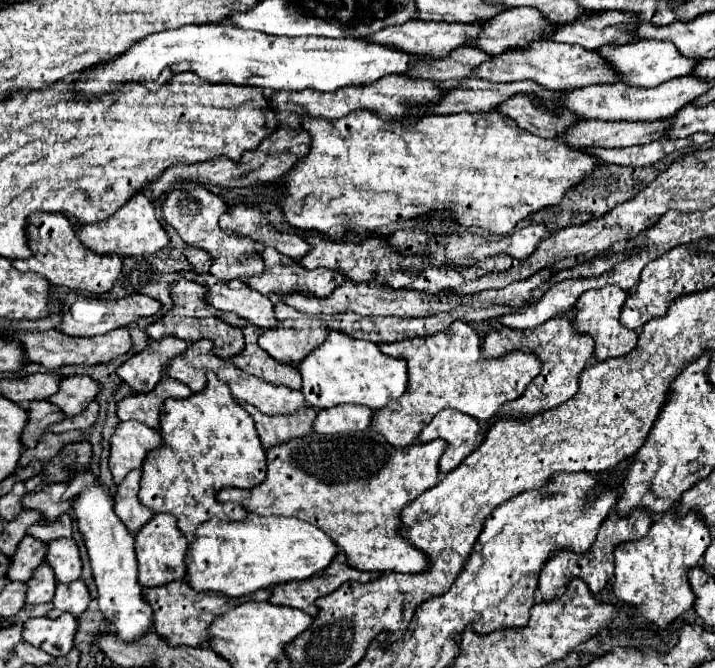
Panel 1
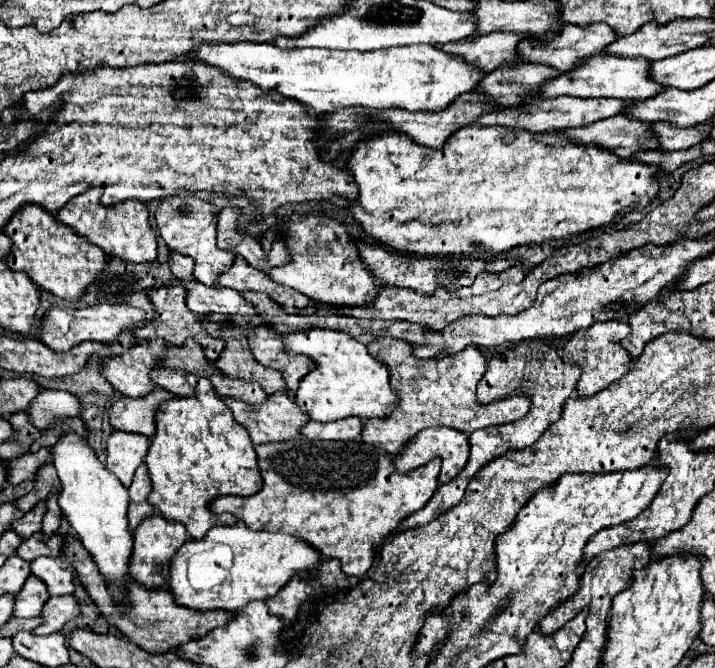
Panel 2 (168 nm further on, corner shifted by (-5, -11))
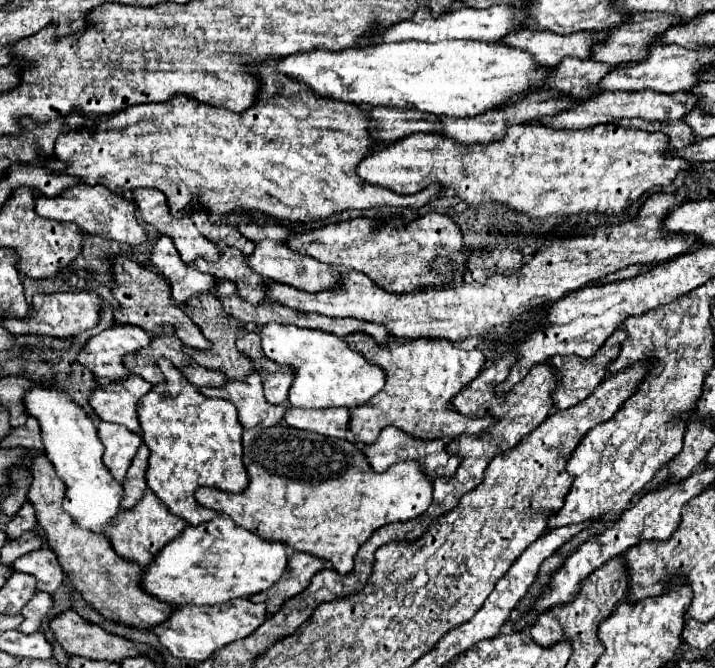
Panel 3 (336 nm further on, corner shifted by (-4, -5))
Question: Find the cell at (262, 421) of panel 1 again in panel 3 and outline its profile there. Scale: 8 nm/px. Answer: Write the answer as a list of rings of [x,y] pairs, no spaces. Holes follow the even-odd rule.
[[[252,373],[248,379],[236,381],[230,379],[220,389],[200,387],[200,393],[206,397],[220,397],[228,399],[238,409],[238,421],[244,429],[268,429],[278,425],[284,419],[284,413],[288,407],[284,405],[272,405],[266,401],[262,393],[262,377],[258,373]]]

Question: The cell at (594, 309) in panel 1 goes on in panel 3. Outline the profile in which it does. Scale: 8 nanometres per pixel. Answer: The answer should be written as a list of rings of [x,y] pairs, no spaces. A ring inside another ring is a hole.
[[[616,329],[614,335],[602,345],[602,349],[600,349],[592,359],[582,359],[582,357],[576,357],[576,355],[570,355],[570,357],[554,355],[554,357],[550,359],[550,365],[552,365],[554,369],[558,369],[560,379],[562,379],[560,385],[562,385],[562,389],[564,389],[564,391],[554,389],[554,393],[552,393],[554,405],[556,405],[558,409],[566,409],[566,407],[578,405],[580,401],[584,401],[586,397],[590,397],[592,391],[606,379],[606,375],[608,375],[608,365],[620,355],[620,345],[622,345],[624,339],[626,339],[626,331],[624,331],[624,329]]]

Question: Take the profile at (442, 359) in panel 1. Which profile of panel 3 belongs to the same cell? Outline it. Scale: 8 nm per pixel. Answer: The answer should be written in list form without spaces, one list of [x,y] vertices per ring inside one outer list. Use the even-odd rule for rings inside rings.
[[[348,335],[346,341],[350,341],[358,353],[364,353],[370,363],[380,365],[386,373],[386,385],[380,393],[374,395],[374,401],[370,401],[370,405],[350,409],[350,431],[356,441],[372,445],[386,425],[406,429],[406,433],[412,437],[454,439],[462,433],[480,433],[498,421],[498,417],[492,415],[466,417],[452,409],[452,399],[468,383],[472,383],[484,367],[484,355],[480,349],[464,351],[448,341],[432,339],[390,343],[386,349],[382,349],[370,335]]]

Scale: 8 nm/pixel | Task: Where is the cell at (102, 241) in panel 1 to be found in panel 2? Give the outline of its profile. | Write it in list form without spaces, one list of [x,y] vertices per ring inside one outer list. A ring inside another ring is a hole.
[[[101,188],[87,189],[73,197],[63,209],[57,211],[57,221],[69,225],[77,235],[85,237],[93,245],[101,247],[107,255],[117,255],[129,263],[145,263],[157,257],[157,235],[149,225],[149,213],[141,201],[123,201],[111,207],[101,205]]]

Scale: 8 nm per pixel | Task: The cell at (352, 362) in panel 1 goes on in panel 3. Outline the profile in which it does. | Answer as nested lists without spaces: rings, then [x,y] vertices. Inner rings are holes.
[[[268,323],[260,329],[262,351],[266,357],[294,367],[296,377],[288,393],[288,401],[298,409],[330,409],[330,407],[360,407],[366,405],[386,383],[386,375],[378,365],[368,363],[360,353],[334,335],[320,329],[302,329],[296,325]]]

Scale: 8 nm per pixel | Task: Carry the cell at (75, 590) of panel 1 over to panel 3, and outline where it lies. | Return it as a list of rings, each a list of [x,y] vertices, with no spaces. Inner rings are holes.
[[[38,591],[36,597],[26,603],[26,609],[22,609],[24,623],[18,627],[18,631],[26,633],[26,635],[40,631],[42,619],[46,619],[46,615],[50,613],[52,607],[54,607],[52,595],[50,593],[44,593],[44,591]]]

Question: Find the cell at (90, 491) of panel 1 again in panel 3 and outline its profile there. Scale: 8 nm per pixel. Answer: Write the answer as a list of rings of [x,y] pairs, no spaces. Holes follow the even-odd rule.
[[[28,351],[22,359],[26,361],[24,369],[28,371],[28,379],[36,383],[36,389],[28,391],[24,397],[26,411],[40,421],[46,457],[54,465],[56,475],[66,485],[66,497],[62,501],[62,507],[82,529],[104,533],[104,527],[112,523],[120,511],[124,489],[122,483],[118,483],[112,477],[110,469],[102,463],[104,445],[96,433],[96,427],[82,407],[78,407],[66,393],[50,383],[54,371],[44,363],[40,351]]]

